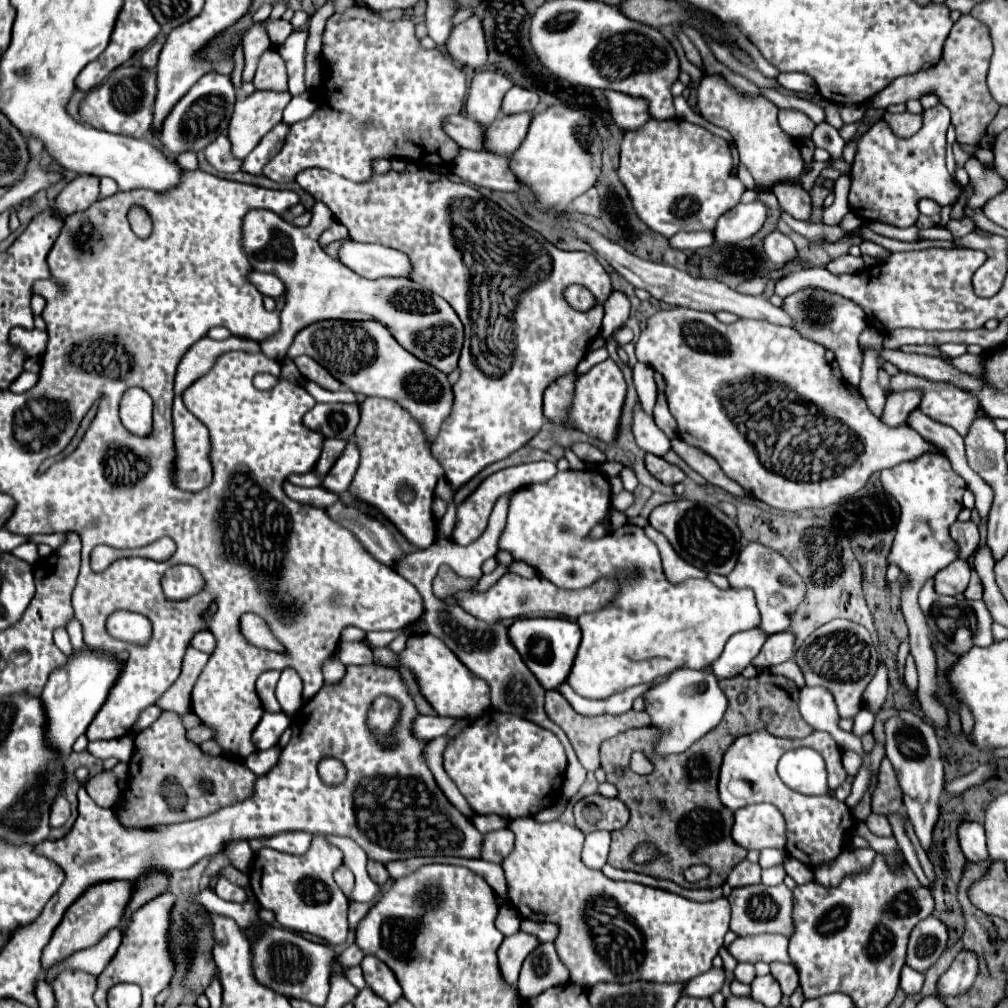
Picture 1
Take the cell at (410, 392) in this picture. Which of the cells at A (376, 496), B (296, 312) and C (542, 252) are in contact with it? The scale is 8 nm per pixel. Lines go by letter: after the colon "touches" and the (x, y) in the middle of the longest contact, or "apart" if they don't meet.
A: touches (407, 411)
B: touches (378, 323)
C: touches (447, 416)

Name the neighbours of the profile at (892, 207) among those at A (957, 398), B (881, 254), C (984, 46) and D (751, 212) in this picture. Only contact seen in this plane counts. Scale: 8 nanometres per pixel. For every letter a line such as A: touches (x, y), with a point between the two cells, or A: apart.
A: apart
B: apart
C: touches (947, 109)
D: apart

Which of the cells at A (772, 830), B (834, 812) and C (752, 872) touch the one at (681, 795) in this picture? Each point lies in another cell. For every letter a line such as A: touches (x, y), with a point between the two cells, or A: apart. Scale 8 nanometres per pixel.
A: touches (732, 839)
B: touches (721, 764)
C: touches (733, 868)

